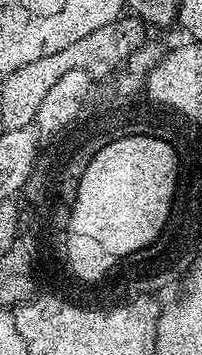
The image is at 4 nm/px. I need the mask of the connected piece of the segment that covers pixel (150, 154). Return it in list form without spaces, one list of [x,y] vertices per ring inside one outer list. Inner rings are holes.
[[[148,135],[128,136],[119,143],[112,144],[111,149],[98,153],[94,166],[89,166],[86,182],[80,184],[78,214],[72,218],[74,233],[79,239],[87,238],[102,246],[103,255],[119,253],[128,256],[136,250],[142,250],[146,242],[153,240],[154,234],[165,228],[166,221],[171,221],[179,186],[180,159],[169,143]]]

